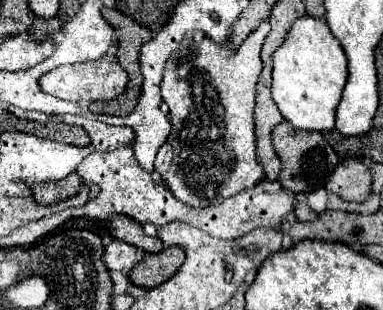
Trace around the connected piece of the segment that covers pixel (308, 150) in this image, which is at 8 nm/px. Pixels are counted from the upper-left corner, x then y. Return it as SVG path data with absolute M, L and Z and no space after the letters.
M282 122L272 130L272 142L274 148L282 160L282 172L280 172L280 184L282 188L300 194L300 192L314 192L318 188L324 188L332 170L338 166L340 158L334 152L332 146L324 142L324 136L320 132L308 132L308 130L296 130L290 122Z

